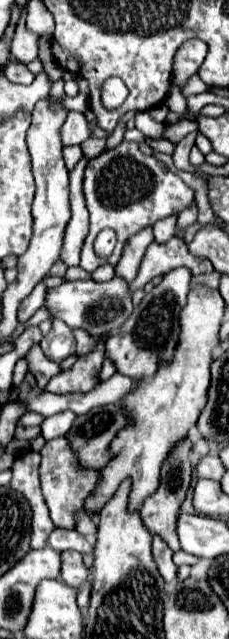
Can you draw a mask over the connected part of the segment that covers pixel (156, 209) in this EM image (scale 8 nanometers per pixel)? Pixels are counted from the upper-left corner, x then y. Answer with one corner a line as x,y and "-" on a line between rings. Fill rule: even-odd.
127,140
87,164
83,194
91,218
91,238
85,240
85,252
81,252
81,268
85,268
87,272
93,272
97,266
103,266
105,260
115,266
121,258
125,242
133,234
147,226
153,226
161,218
179,214
181,210
193,204
193,190
177,174
173,174
157,158
145,156
137,148
137,142
-
103,228
113,228
117,232
117,250
109,258
99,258
93,252
93,240

